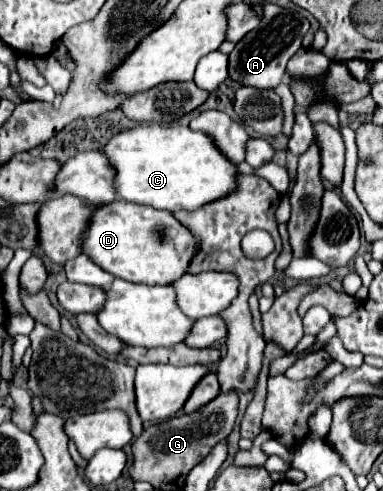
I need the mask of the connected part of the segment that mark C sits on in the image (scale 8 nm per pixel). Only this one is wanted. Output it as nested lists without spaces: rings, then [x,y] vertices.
[[[145,124],[131,130],[125,130],[109,140],[103,148],[111,158],[111,166],[115,168],[115,188],[117,196],[123,200],[131,200],[137,204],[147,204],[157,210],[197,210],[209,202],[225,198],[237,190],[237,164],[233,164],[213,142],[207,132],[191,130],[189,126],[161,126],[161,124]]]

